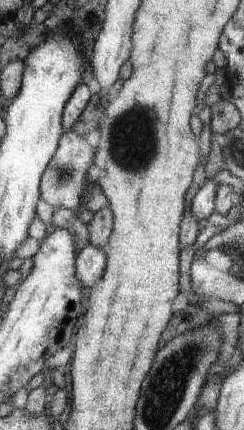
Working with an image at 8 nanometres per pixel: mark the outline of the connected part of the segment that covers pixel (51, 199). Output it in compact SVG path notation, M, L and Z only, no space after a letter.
M66 131L60 137L55 155L47 164L40 181L40 196L46 203L55 207L75 210L82 203L82 192L87 182L87 170L94 160L94 149L87 143L85 136Z

